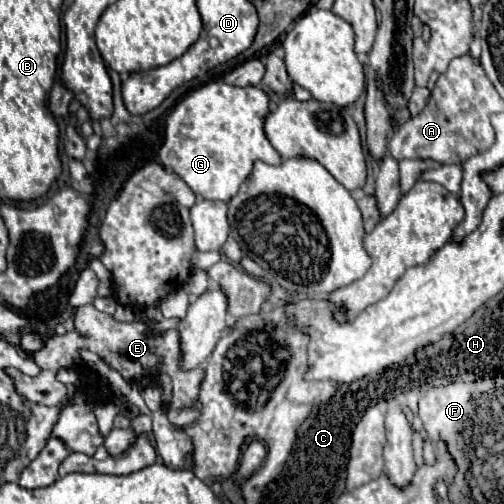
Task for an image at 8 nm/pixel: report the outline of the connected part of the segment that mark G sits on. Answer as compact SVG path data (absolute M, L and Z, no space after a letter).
M225 80L193 90L167 116L165 142L159 160L177 172L185 184L207 200L231 200L253 170L255 160L279 166L283 160L265 136L265 116L271 112L269 94L259 86L231 86Z

